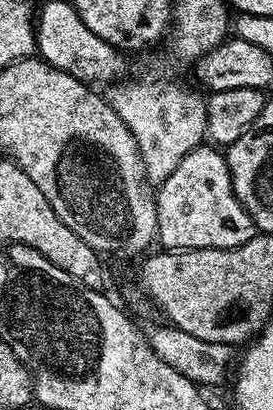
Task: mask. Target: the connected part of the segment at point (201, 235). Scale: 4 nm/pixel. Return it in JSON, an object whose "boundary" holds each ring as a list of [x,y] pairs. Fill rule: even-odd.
{"boundary":[[[203,144],[196,147],[192,152],[188,152],[180,160],[180,164],[176,164],[176,168],[172,168],[172,176],[168,176],[156,186],[156,220],[158,221],[157,241],[162,241],[161,249],[167,250],[231,250],[240,244],[244,244],[248,240],[252,240],[256,233],[256,227],[252,216],[248,216],[248,212],[240,204],[240,200],[236,200],[236,192],[232,188],[232,180],[228,172],[225,153],[221,149],[215,148],[210,144]]]}

